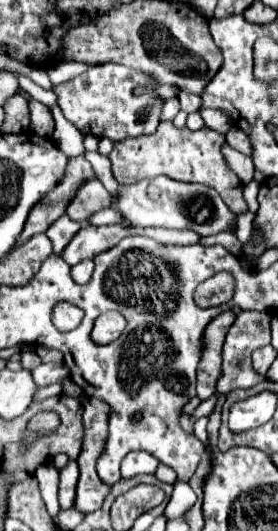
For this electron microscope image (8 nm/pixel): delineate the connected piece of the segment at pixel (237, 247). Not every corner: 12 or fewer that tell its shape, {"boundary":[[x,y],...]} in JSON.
{"boundary":[[223,231],[215,236],[203,237],[205,246],[222,245],[236,257],[241,244],[236,234]]}

